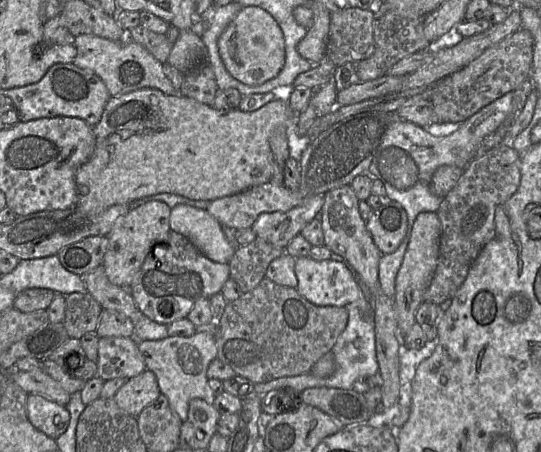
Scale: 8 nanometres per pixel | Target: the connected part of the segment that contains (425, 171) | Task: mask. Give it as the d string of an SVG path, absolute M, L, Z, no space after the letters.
M514 92L506 93L481 108L474 115L462 122L458 129L446 136L431 135L424 128L401 120L394 121L387 127L381 142L368 168L368 175L382 181L386 197L398 202L406 210L408 227L406 235L396 251L382 255L379 261L378 278L380 293L393 298L395 281L408 247L410 234L416 217L422 212L437 212L444 198L436 196L430 189L433 173L443 165L464 169L478 156L478 148L483 139L495 132L513 110Z

